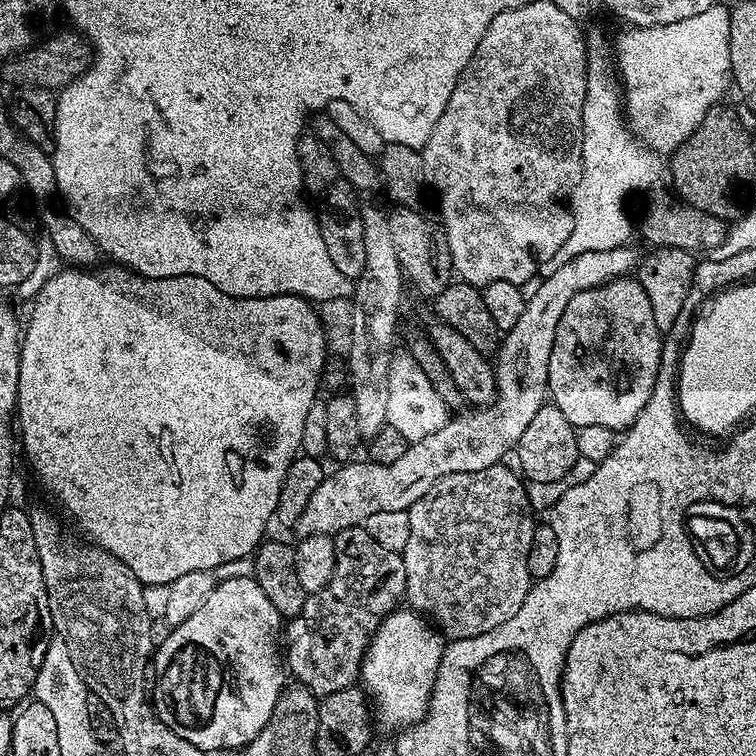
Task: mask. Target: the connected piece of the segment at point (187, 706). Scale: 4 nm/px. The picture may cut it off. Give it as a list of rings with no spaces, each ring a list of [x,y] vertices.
[[[251,575],[232,576],[229,580],[221,579],[217,583],[215,590],[206,598],[206,602],[202,602],[202,606],[198,606],[198,610],[194,610],[194,614],[190,614],[190,618],[186,618],[186,622],[182,622],[177,628],[171,629],[167,634],[168,637],[164,641],[157,643],[154,648],[154,659],[151,661],[150,668],[154,673],[154,683],[150,688],[150,703],[156,709],[156,717],[166,726],[170,726],[170,730],[174,730],[174,734],[178,734],[178,738],[186,738],[186,742],[190,742],[194,746],[198,746],[206,754],[212,754],[219,748],[233,748],[239,750],[247,748],[260,736],[260,731],[267,729],[270,725],[270,714],[274,714],[274,706],[278,702],[281,692],[286,687],[286,668],[282,663],[282,640],[280,644],[280,623],[282,617],[278,610],[274,610],[270,598],[266,598],[262,586],[258,586],[258,582]]]

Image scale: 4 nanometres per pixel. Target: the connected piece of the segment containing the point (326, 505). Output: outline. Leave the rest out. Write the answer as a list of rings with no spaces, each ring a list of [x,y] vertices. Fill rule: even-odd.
[[[625,244],[610,250],[584,252],[553,275],[541,279],[536,290],[529,293],[516,324],[501,337],[494,356],[495,401],[487,407],[461,411],[449,418],[442,430],[434,430],[434,434],[426,434],[426,438],[411,441],[398,462],[344,462],[337,467],[340,468],[337,472],[329,471],[294,525],[297,537],[335,537],[337,532],[363,525],[364,520],[378,510],[407,512],[422,494],[426,494],[426,490],[430,490],[430,486],[434,486],[434,482],[446,478],[446,474],[486,470],[486,466],[501,463],[506,458],[504,456],[515,449],[523,431],[547,401],[550,351],[553,350],[558,322],[570,299],[582,290],[627,277],[637,269],[639,262],[640,256],[638,258]]]

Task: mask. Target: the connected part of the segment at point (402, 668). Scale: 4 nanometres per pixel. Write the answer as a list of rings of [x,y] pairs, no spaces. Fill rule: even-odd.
[[[415,611],[389,612],[376,625],[360,668],[362,688],[374,705],[374,716],[388,728],[403,729],[423,720],[432,697],[434,678],[446,647],[441,633]]]

